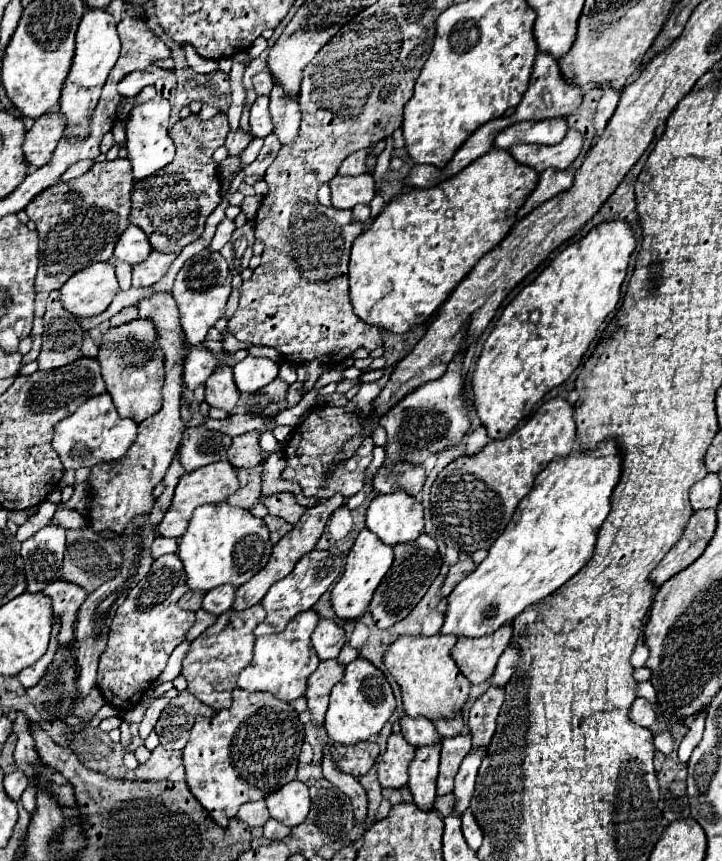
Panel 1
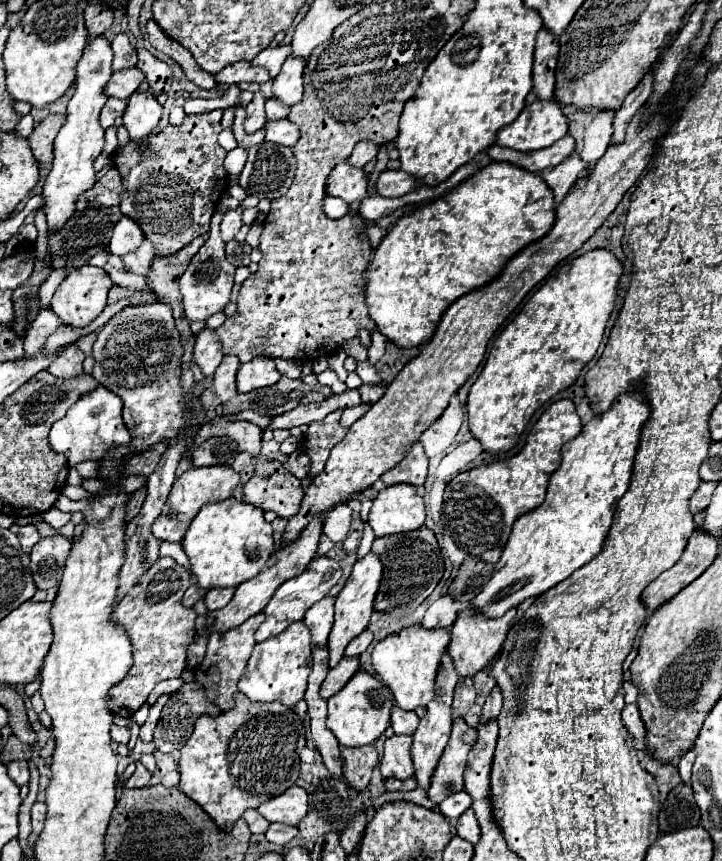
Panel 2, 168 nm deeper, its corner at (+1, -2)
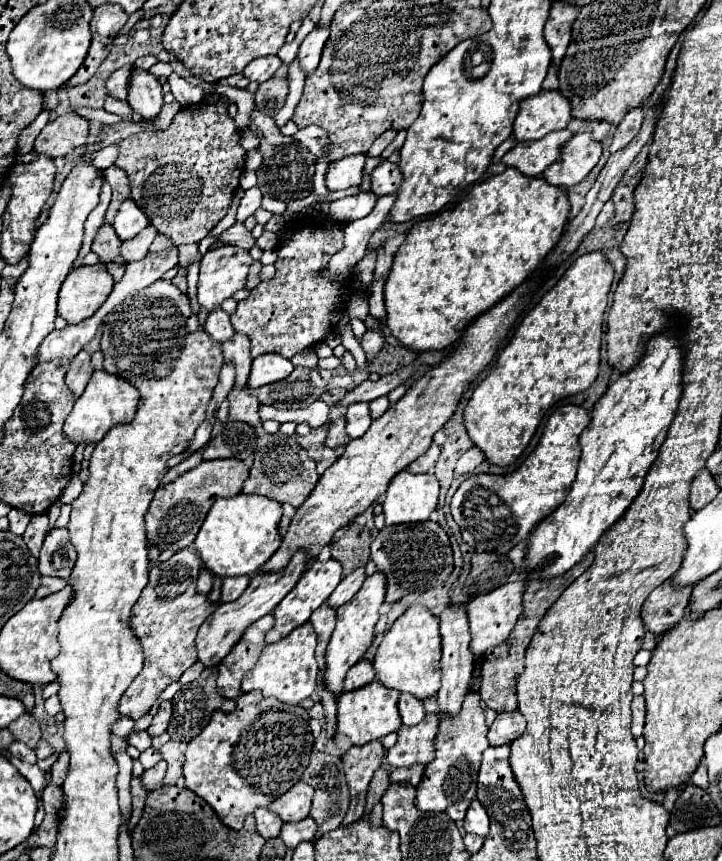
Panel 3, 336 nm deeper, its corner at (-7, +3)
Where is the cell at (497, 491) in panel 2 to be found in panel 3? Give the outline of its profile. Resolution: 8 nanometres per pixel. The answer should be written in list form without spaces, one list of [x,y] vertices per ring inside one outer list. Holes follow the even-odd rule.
[[[561,405],[547,421],[537,449],[523,461],[523,465],[511,475],[473,475],[461,483],[451,501],[451,515],[461,527],[463,541],[475,547],[477,551],[495,551],[509,553],[517,543],[525,541],[533,527],[537,527],[547,515],[551,515],[567,497],[579,465],[579,435],[589,425],[589,413],[579,405]]]

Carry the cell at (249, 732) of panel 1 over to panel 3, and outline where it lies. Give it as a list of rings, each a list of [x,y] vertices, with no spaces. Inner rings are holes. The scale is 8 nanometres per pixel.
[[[261,691],[239,695],[237,709],[233,713],[215,711],[205,731],[201,731],[201,735],[197,735],[187,745],[183,763],[187,789],[205,799],[227,827],[239,831],[247,815],[259,807],[269,807],[273,799],[281,797],[301,779],[301,771],[305,771],[309,765],[309,755],[315,741],[309,731],[309,719],[309,713],[301,705],[287,705],[277,699],[265,699]]]

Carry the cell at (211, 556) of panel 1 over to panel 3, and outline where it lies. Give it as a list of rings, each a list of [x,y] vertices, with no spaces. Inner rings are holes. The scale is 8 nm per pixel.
[[[239,493],[235,497],[217,499],[195,539],[201,561],[217,577],[251,575],[259,571],[281,545],[281,535],[277,533],[281,515],[281,503],[269,497]]]

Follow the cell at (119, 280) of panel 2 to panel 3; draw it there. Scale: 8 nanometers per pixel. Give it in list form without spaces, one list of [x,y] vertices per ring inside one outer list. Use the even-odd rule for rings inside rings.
[[[103,223],[93,239],[93,245],[91,249],[101,257],[103,263],[109,263],[113,261],[117,255],[119,255],[119,245],[121,245],[121,239],[117,237],[115,229],[111,223]]]

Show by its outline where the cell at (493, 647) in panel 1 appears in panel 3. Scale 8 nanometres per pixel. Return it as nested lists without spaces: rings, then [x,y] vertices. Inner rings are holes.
[[[521,575],[517,581],[505,583],[505,585],[497,587],[495,591],[487,593],[487,595],[477,595],[467,605],[469,627],[471,627],[471,651],[473,653],[483,655],[487,649],[501,645],[509,637],[509,633],[511,633],[517,617],[523,611],[523,599],[521,597],[523,597],[523,591],[525,591],[525,577],[527,575]]]

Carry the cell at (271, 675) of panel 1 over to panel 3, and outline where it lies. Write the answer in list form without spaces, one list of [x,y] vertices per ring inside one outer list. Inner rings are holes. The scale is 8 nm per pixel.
[[[305,623],[297,629],[293,629],[285,639],[265,645],[257,665],[243,677],[241,693],[249,693],[259,689],[265,697],[275,697],[277,701],[299,705],[303,699],[307,699],[315,687],[317,687],[317,661],[315,661],[315,645],[317,637],[311,627],[311,623]]]

